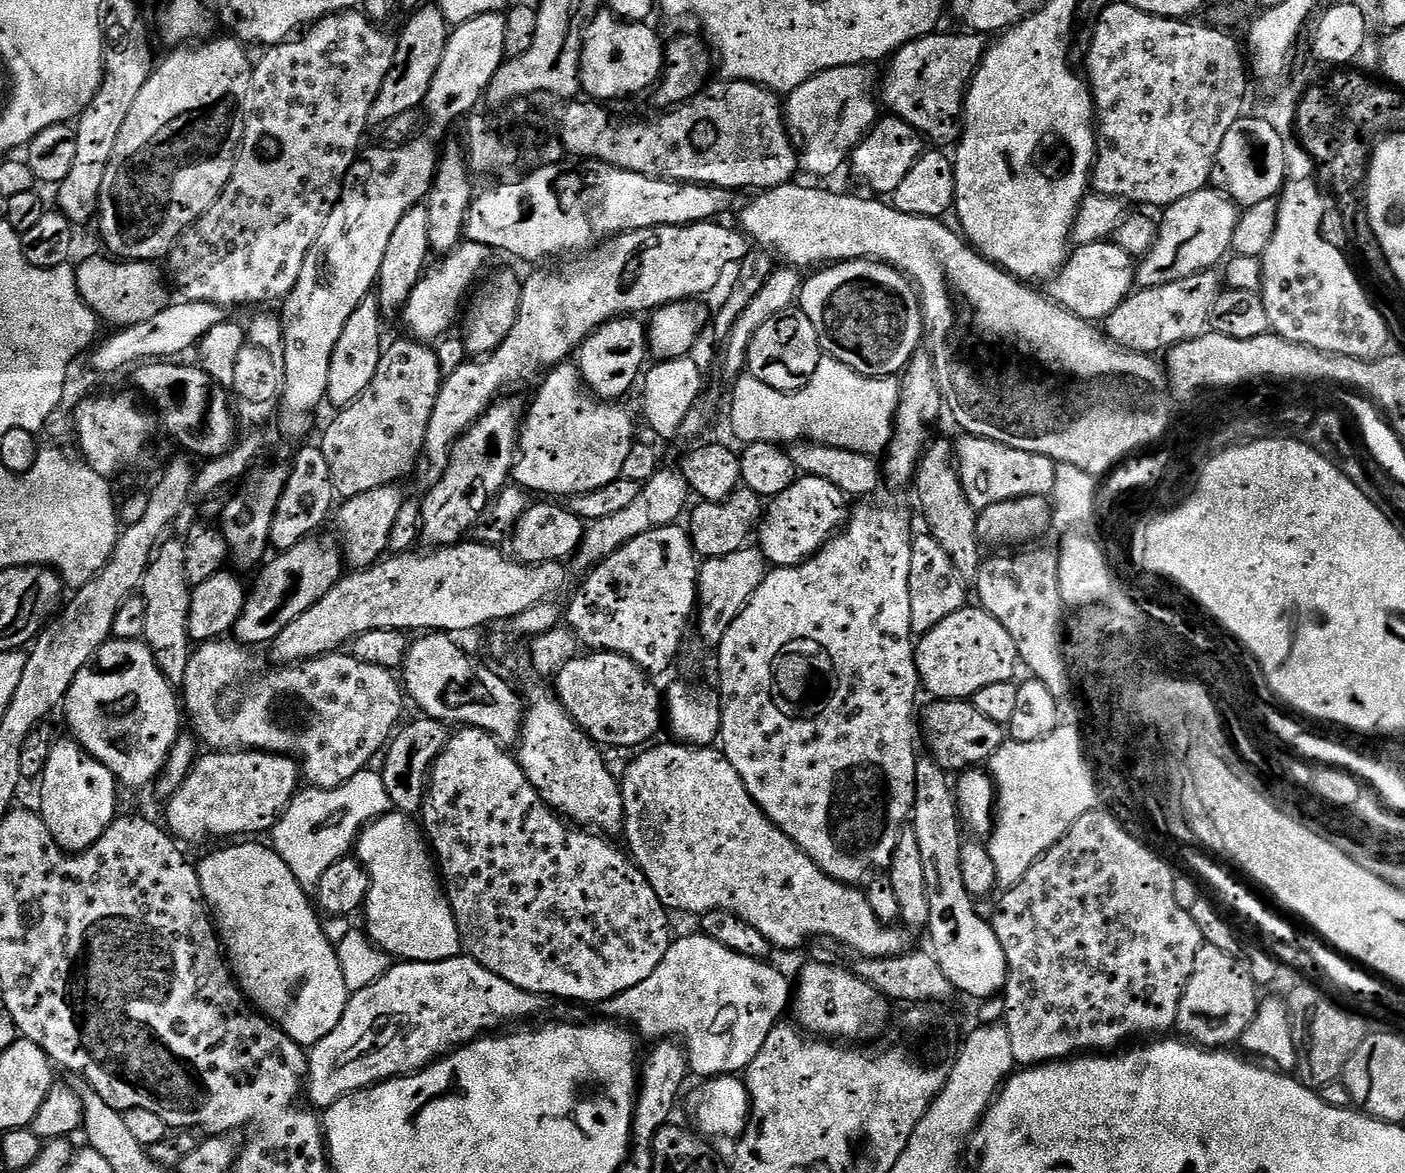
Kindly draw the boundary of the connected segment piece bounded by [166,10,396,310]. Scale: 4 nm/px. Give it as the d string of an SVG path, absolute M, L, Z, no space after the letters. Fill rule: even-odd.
M363 11L336 12L333 16L323 16L317 20L299 38L289 38L282 44L271 45L265 51L268 53L260 61L258 59L255 61L248 91L248 102L244 112L244 137L240 140L230 182L226 182L222 194L213 202L210 210L206 210L206 214L202 214L202 218L189 224L188 229L181 234L180 239L176 241L166 257L167 275L174 288L174 283L176 283L177 290L181 292L179 295L183 299L194 302L210 302L220 305L225 310L231 310L235 304L264 304L267 300L280 302L294 290L294 286L298 282L298 274L302 274L302 262L306 262L306 254L310 250L310 246L314 246L318 234L322 234L322 226L326 226L326 218L330 218L330 210L334 210L340 192L344 188L346 174L361 151L360 139L363 138L364 131L370 128L368 115L374 106L374 98L378 98L378 90L382 90L382 82L386 78L386 74L390 74L390 66L394 62L396 45L393 37L388 37L380 28L383 27L377 26L369 20Z

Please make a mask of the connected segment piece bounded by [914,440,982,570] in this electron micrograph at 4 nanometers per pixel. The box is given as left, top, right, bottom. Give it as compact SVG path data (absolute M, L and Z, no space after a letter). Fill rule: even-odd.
M940 440L925 451L914 478L916 492L920 495L920 504L924 507L924 520L928 523L927 531L950 554L952 560L961 570L979 569L981 537L978 532L978 509L968 501L960 481L960 469L954 459L954 444Z

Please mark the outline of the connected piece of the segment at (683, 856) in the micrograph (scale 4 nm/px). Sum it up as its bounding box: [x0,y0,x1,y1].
[620,742,909,958]

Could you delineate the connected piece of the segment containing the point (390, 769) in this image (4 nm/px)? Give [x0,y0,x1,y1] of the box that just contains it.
[382,719,451,816]

